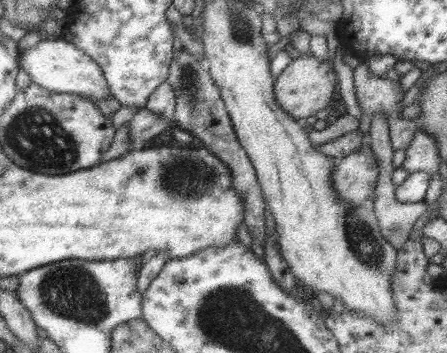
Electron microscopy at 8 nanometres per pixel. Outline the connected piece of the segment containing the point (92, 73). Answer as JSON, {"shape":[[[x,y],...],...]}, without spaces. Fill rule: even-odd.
{"shape":[[[63,38],[41,40],[35,46],[19,50],[17,64],[20,71],[29,75],[31,83],[37,84],[41,89],[49,92],[77,94],[85,99],[91,99],[93,103],[113,99],[97,63],[73,43],[65,41]]]}

